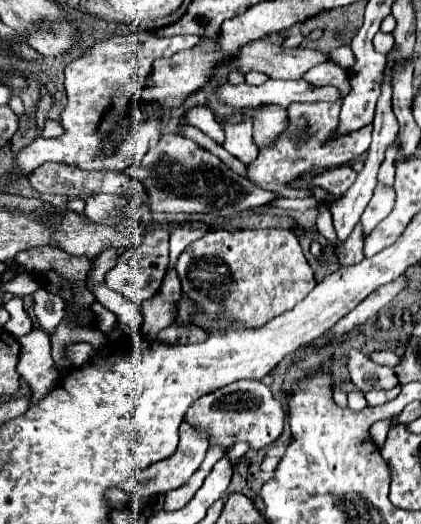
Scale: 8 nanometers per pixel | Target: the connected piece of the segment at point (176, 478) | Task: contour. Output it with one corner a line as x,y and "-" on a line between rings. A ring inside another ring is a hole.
185,422
179,428
179,436
181,436
181,440
179,440
179,446
177,446
175,454
171,454
169,458
165,458
165,460
149,466
139,476
135,476
135,482
137,482
139,490
133,490
133,478
127,480
127,482
123,482
119,488
125,488
127,492
135,494
141,502
147,502
147,498
151,494
165,494
169,490
175,490
175,488
183,486
197,472
197,468
201,466
201,462
203,462
203,458
207,454
207,448
209,448
209,432
207,430
195,430
191,424

